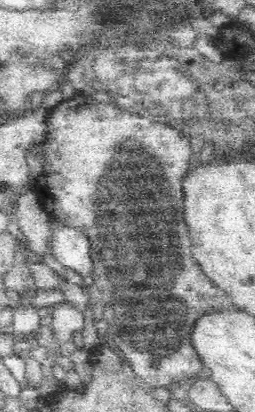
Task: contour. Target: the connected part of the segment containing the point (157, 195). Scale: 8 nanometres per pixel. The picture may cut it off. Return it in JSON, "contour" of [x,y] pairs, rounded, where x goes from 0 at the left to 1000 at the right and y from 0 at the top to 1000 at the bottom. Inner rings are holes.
{"contour":[[[294,223],[263,243],[227,248],[208,262],[188,265],[180,318],[173,318],[165,347],[165,376],[173,376],[173,398],[165,398],[157,420],[125,447],[125,461],[149,476],[161,500],[188,512],[204,527],[227,539],[259,541],[271,549],[322,558],[349,580],[353,624],[357,624],[357,663],[369,672],[369,692],[392,697],[392,735],[412,748],[443,755],[447,784],[431,794],[427,813],[451,830],[459,842],[482,854],[486,871],[522,896],[537,922],[580,942],[612,937],[655,937],[682,927],[741,932],[765,920],[769,910],[788,900],[796,883],[780,874],[773,857],[749,842],[745,806],[761,789],[765,774],[800,757],[827,752],[831,743],[867,748],[894,731],[863,716],[863,701],[824,682],[820,672],[800,667],[788,643],[757,621],[749,607],[749,580],[733,558],[733,541],[718,524],[718,415],[729,410],[729,391],[745,391],[745,333],[729,323],[714,323],[690,306],[651,303],[635,291],[604,291],[557,277],[502,272],[471,257],[431,245],[380,243],[365,228]]]}

